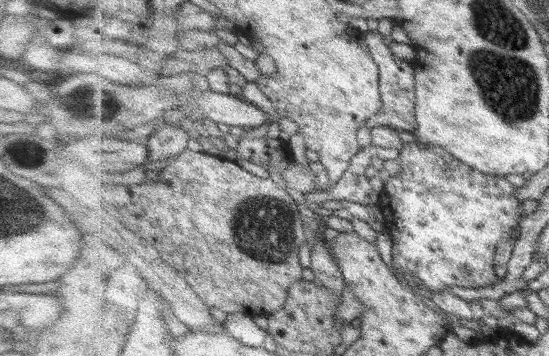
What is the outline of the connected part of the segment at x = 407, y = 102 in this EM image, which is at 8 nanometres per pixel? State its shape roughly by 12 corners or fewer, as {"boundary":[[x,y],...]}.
{"boundary":[[377,31],[365,33],[379,65],[383,111],[368,128],[410,133],[415,114],[414,68],[396,57]]}

